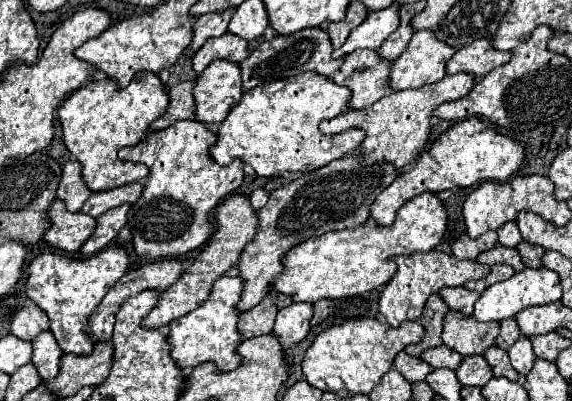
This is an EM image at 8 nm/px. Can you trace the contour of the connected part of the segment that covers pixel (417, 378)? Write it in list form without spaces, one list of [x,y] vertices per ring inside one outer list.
[[[398,352],[398,356],[394,358],[394,368],[408,380],[408,382],[422,382],[426,380],[426,376],[432,372],[432,366],[422,362],[420,358],[414,358],[406,352]]]

